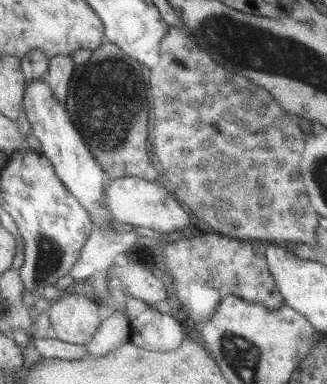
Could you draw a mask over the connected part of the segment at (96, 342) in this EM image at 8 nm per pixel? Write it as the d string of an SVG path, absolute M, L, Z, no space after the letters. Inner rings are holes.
M119 311L105 314L95 334L85 343L87 358L103 357L105 353L130 341L130 324Z

